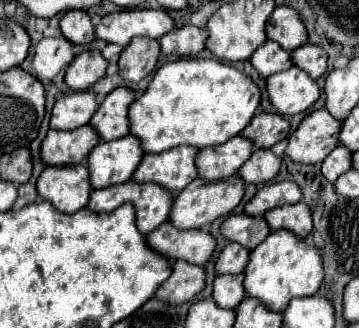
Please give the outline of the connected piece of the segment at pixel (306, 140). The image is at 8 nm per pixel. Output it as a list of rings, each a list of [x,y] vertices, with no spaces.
[[[325,108],[309,112],[295,132],[287,138],[285,156],[299,164],[323,162],[333,148],[337,148],[337,132],[341,122],[333,120]]]

